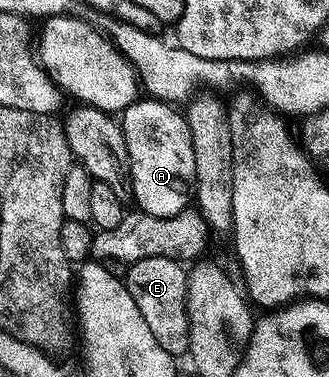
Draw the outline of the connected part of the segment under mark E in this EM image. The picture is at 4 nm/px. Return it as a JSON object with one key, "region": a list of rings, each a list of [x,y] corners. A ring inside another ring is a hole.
{"region":[[[148,257],[129,264],[124,280],[128,293],[132,293],[132,301],[136,301],[136,309],[140,309],[148,329],[152,329],[152,337],[160,341],[160,349],[175,357],[185,356],[190,350],[190,326],[186,312],[187,274],[187,268],[179,260]]]}

